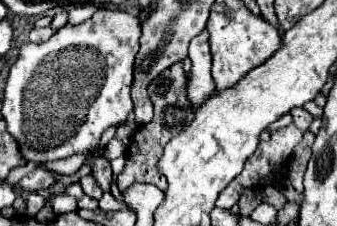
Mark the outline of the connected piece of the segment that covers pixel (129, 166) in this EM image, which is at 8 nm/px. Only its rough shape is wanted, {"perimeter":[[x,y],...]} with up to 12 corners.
{"perimeter":[[174,63],[148,95],[154,119],[132,135],[120,191],[152,183],[158,155],[194,119],[186,99],[186,73]]}

